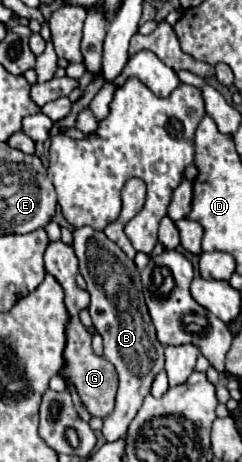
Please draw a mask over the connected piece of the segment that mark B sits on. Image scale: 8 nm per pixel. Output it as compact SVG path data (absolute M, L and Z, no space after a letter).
M93 227L73 229L73 249L79 259L79 273L87 281L87 291L91 295L89 313L93 325L103 337L105 357L115 365L119 373L115 411L103 419L105 439L115 441L123 437L135 413L139 411L145 395L151 389L153 377L163 371L163 347L155 335L155 327L147 313L135 263L113 241L109 241L103 231L95 231Z

